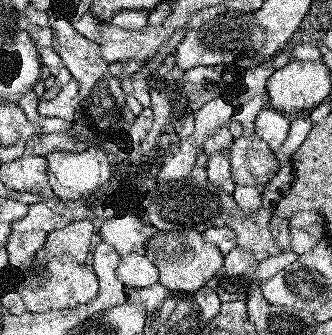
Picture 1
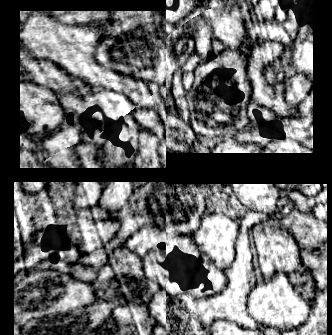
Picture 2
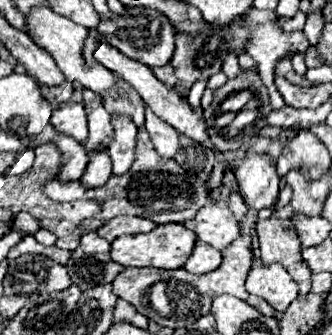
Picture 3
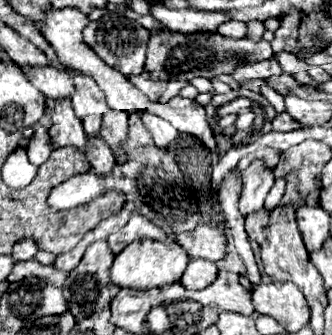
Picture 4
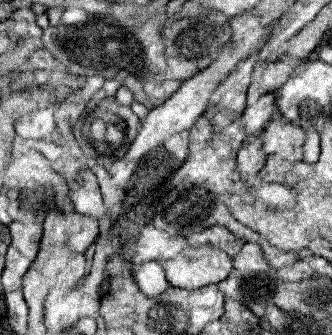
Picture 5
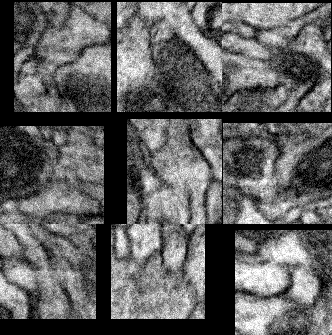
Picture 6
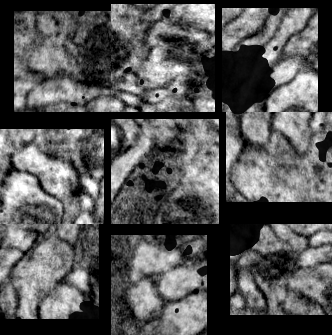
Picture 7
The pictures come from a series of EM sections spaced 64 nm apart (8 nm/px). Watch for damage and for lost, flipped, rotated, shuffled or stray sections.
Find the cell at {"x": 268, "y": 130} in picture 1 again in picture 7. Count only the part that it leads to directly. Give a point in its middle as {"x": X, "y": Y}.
{"x": 294, "y": 122}

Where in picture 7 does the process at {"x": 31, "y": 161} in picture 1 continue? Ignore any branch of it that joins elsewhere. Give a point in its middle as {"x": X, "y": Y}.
{"x": 30, "y": 219}

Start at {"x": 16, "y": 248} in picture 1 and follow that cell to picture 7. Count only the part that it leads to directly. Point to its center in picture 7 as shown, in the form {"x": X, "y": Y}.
{"x": 0, "y": 263}

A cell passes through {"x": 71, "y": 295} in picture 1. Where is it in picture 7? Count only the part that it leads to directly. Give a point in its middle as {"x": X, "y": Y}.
{"x": 65, "y": 302}

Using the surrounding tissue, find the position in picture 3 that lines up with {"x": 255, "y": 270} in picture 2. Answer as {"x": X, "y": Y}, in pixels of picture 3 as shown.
{"x": 254, "y": 253}

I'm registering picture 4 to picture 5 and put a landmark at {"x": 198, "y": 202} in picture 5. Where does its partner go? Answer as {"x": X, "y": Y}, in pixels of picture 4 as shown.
{"x": 155, "y": 192}

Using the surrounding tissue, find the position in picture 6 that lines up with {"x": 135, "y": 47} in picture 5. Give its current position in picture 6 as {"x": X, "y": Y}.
{"x": 301, "y": 167}

